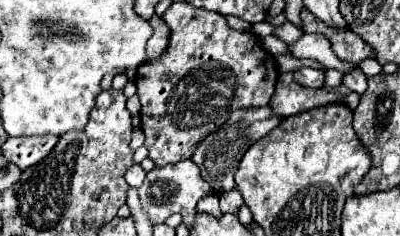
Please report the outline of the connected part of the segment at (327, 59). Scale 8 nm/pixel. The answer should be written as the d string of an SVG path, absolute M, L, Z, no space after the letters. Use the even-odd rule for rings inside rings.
M304 34L300 38L300 42L290 44L290 50L296 58L312 58L312 60L318 60L320 64L324 64L326 68L334 68L340 72L344 72L344 70L348 72L354 68L352 64L346 64L336 58L336 54L332 52L330 40L322 34Z

